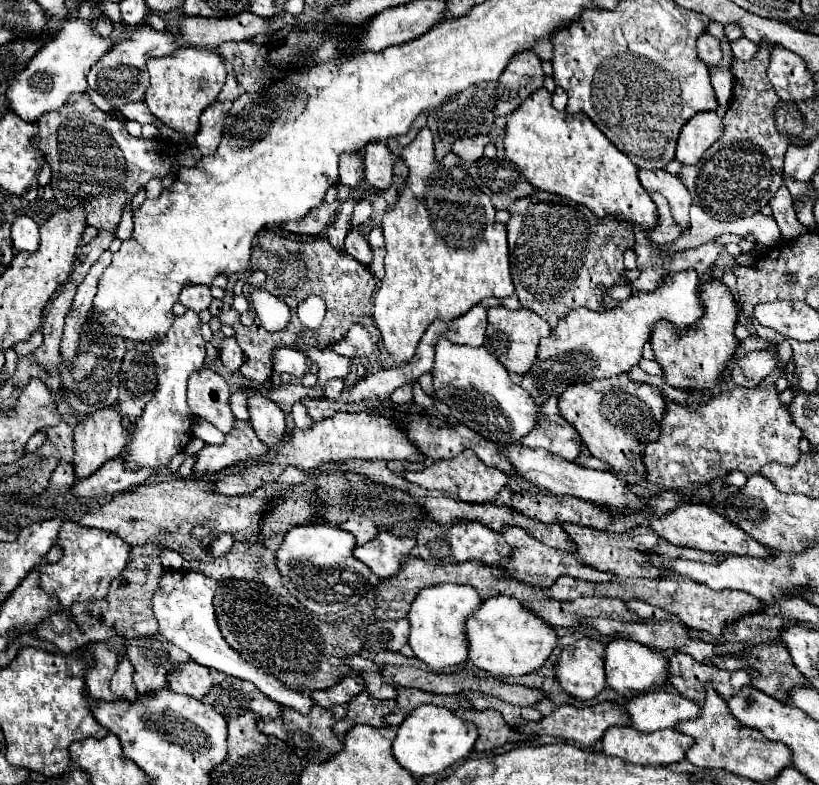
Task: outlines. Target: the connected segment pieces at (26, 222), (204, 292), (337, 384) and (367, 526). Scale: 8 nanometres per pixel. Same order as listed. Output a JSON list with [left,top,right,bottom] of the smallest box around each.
[[12,216,40,252],[180,284,212,312],[324,378,346,400],[340,516,378,546]]

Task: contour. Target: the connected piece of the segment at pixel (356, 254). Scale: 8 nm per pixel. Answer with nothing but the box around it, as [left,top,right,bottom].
[344,232,372,266]

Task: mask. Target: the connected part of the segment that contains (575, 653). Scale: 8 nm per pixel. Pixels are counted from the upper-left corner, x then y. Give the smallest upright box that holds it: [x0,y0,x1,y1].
[556,638,608,700]

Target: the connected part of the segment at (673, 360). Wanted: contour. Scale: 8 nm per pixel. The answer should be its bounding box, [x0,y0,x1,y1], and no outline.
[650,280,738,392]

